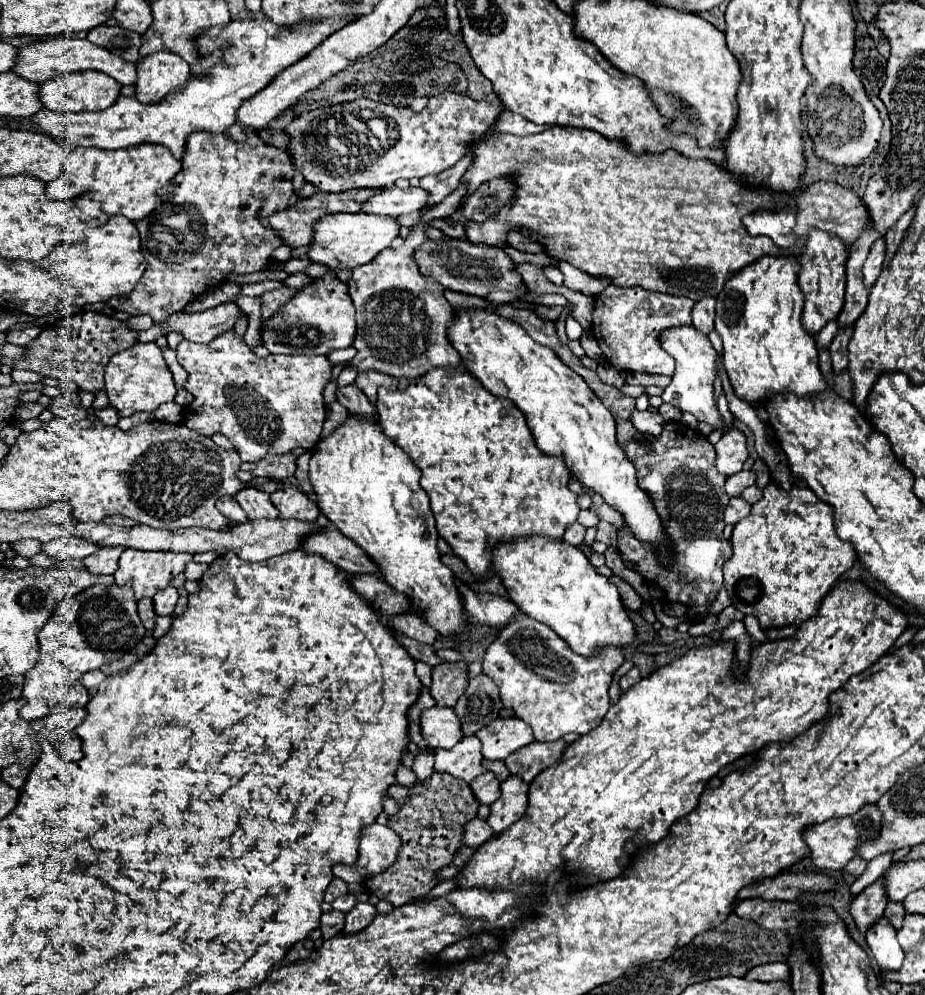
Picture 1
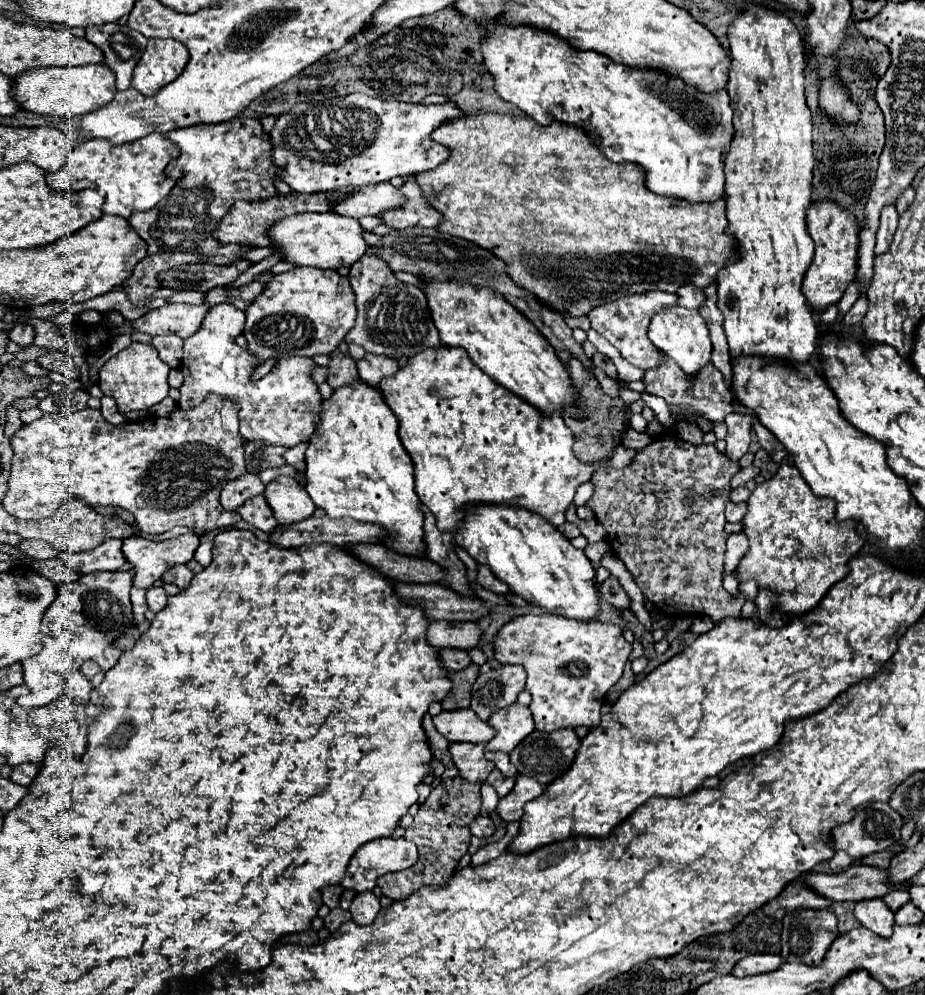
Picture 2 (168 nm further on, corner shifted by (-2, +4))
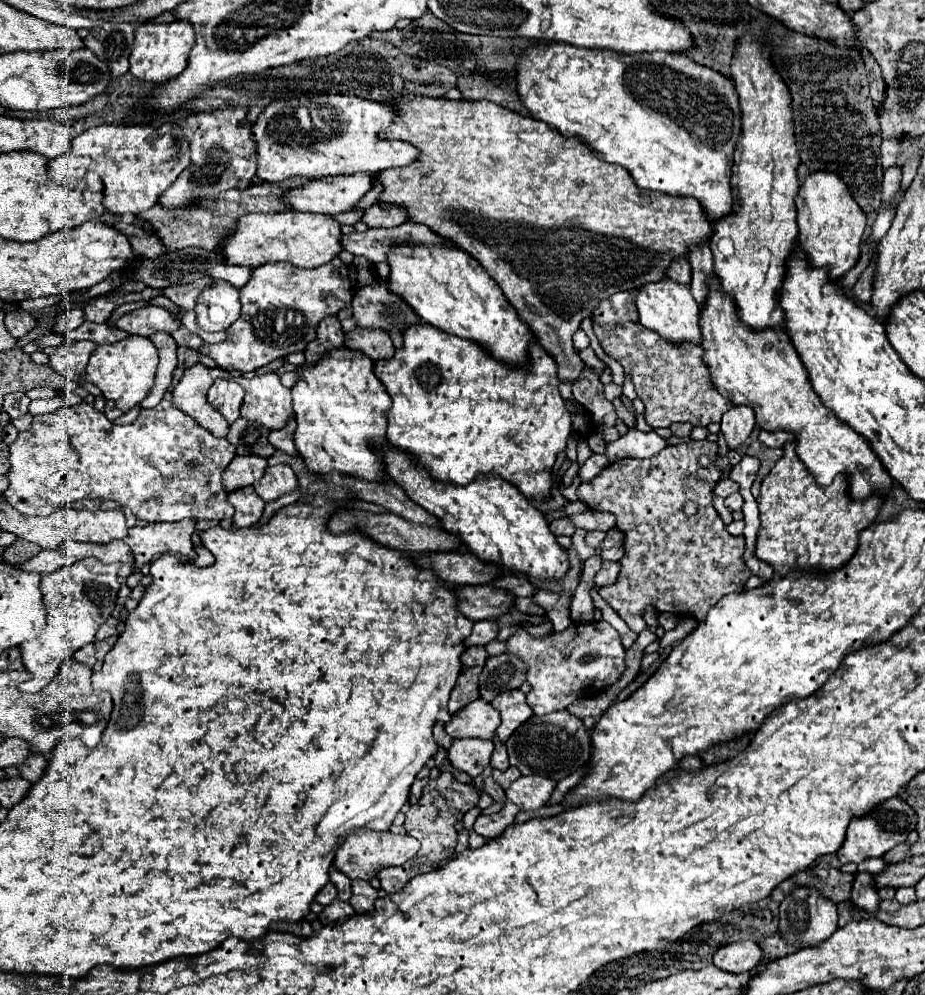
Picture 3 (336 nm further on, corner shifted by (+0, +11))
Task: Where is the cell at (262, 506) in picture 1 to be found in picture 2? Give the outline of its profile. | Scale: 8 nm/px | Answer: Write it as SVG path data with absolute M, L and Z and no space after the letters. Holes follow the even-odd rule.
M254 496L254 498L248 498L240 508L238 508L238 514L242 516L242 520L246 520L248 524L252 524L254 528L262 530L262 532L272 532L278 522L274 518L274 512L272 508L268 506L268 502L264 500L264 496Z

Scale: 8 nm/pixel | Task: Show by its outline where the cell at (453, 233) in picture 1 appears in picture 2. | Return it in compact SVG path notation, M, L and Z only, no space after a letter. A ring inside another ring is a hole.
M410 176L402 186L402 192L404 192L404 196L408 196L408 202L404 204L404 208L380 214L380 218L384 220L386 226L402 230L402 228L408 228L408 226L438 228L442 224L444 216L436 208L426 204L422 190L416 183L414 176Z

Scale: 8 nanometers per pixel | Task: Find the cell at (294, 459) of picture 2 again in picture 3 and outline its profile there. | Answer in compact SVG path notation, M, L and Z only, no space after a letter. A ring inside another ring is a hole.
M288 423L282 427L282 429L276 429L276 431L270 431L270 435L268 435L268 441L276 447L276 449L280 449L280 451L284 451L284 453L296 453L296 447L294 447L294 429L288 429Z

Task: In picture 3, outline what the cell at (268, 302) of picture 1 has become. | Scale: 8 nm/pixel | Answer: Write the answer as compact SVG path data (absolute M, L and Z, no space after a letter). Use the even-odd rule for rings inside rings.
M202 277L198 281L192 281L190 285L178 285L178 287L166 287L162 289L162 295L168 297L170 301L174 301L182 311L190 311L196 305L196 295L200 293L200 289L204 289L206 285L210 285L210 277Z

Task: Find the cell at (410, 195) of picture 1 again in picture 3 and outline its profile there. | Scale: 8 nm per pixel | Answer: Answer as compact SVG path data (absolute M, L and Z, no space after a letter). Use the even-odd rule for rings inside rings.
M366 173L336 175L312 179L284 193L284 203L292 211L336 215L354 209L354 205L370 191L372 177Z

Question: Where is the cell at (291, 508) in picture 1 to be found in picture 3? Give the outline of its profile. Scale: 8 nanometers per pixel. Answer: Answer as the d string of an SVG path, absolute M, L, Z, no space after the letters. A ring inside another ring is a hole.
M274 465L274 467L268 467L264 477L260 481L256 481L252 487L264 501L272 501L272 499L278 499L284 493L292 491L296 487L296 483L298 481L296 481L296 475L290 465Z

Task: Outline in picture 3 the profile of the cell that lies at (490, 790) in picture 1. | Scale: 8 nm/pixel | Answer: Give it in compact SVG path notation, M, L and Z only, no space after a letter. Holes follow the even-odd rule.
M508 767L506 771L498 771L498 769L494 769L494 771L492 771L492 777L494 777L494 781L496 781L502 789L508 789L508 787L520 777L520 771L514 769L514 767Z

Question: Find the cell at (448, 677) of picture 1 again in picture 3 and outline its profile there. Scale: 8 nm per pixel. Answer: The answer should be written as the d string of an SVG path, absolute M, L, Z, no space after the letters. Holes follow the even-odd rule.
M468 667L462 671L462 675L450 695L450 701L448 701L448 711L452 715L456 715L462 707L472 703L474 699L480 699L480 693L478 693L480 671L482 671L482 667Z

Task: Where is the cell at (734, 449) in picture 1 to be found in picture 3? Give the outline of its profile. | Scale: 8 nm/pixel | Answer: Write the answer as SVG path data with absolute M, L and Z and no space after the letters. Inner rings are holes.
M746 405L732 407L732 409L728 409L724 413L720 425L722 425L722 433L726 437L728 447L736 449L738 445L742 445L750 437L752 429L756 425L754 411L750 407L746 407Z

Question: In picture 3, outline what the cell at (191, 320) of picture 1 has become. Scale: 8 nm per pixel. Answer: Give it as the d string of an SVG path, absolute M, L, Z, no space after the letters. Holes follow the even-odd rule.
M150 305L144 309L134 309L120 319L112 321L114 327L126 331L128 335L144 335L150 337L156 331L166 331L172 333L180 327L180 323L174 319L174 315L162 307Z

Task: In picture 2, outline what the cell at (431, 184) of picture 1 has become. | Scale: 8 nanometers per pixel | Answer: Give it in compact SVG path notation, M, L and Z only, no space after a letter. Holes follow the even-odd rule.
M374 254L362 256L356 264L350 266L348 280L356 294L358 318L354 328L346 334L346 344L358 344L370 354L388 356L394 360L412 358L426 348L442 346L424 290L396 280L384 258Z

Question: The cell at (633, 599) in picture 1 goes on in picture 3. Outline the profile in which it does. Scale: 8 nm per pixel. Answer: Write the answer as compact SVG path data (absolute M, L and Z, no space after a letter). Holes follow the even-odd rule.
M604 561L604 563L602 563L602 567L600 567L600 571L598 571L598 573L596 573L596 577L594 577L594 583L596 583L598 587L612 585L612 583L616 581L618 573L620 573L620 563Z

